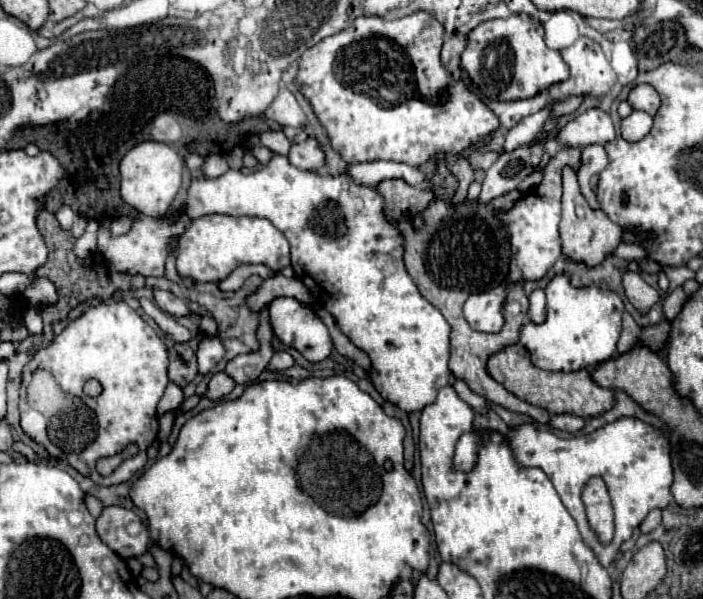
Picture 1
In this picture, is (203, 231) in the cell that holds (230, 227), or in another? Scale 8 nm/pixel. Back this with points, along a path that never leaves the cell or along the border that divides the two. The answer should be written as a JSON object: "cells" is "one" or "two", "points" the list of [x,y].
{"cells":"one","points":[[217,229]]}

